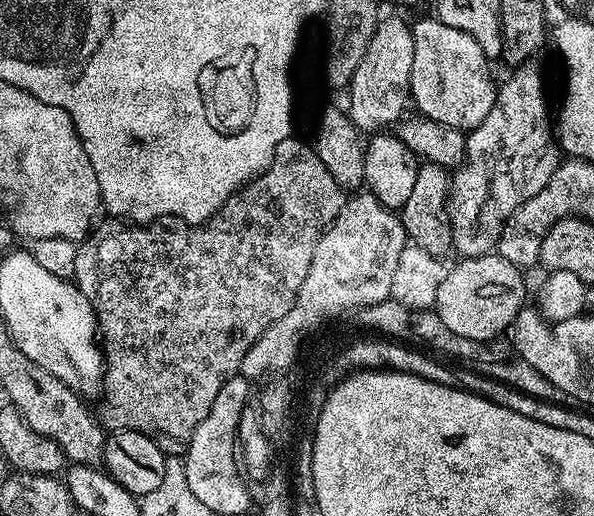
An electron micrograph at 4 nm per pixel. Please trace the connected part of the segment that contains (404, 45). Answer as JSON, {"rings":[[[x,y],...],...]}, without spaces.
{"rings":[[[393,18],[380,19],[347,87],[347,113],[357,130],[373,134],[394,125],[404,115],[403,110],[410,97],[412,66],[413,37],[410,25]]]}

